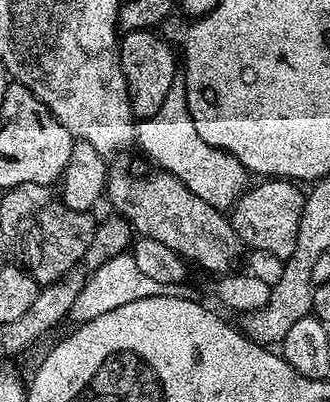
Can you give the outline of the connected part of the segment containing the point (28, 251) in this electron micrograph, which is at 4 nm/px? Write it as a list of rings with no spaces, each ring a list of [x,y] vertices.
[[[54,203],[44,208],[40,221],[30,226],[25,241],[19,245],[20,264],[26,273],[35,278],[38,286],[44,287],[63,279],[67,271],[71,271],[87,255],[87,247],[91,247],[91,239],[95,239],[95,231],[99,224],[92,212],[77,212],[68,209],[62,203]]]

